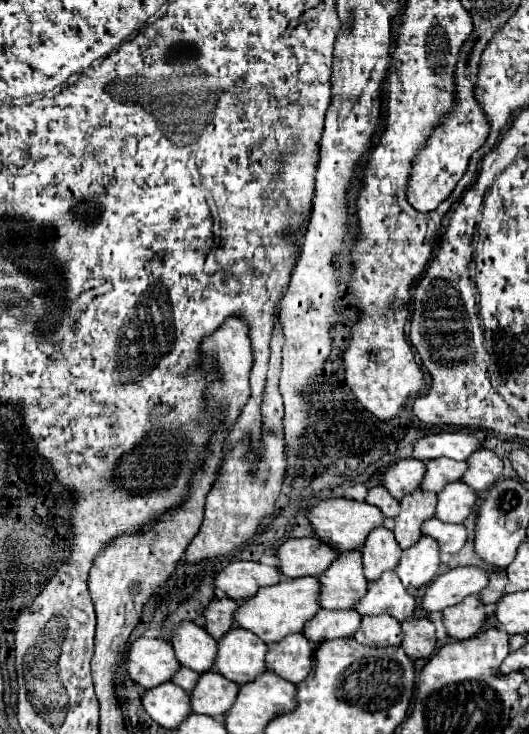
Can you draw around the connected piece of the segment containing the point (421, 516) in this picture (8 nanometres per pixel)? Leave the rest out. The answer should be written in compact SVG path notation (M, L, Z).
M415 490L401 498L401 512L399 516L395 516L393 528L395 540L401 548L409 548L411 544L415 544L415 540L421 536L419 524L423 524L423 520L433 516L435 504L437 494L425 490Z

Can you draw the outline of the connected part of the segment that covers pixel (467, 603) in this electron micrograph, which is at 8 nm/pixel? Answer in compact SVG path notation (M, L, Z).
M467 596L455 606L449 606L443 610L443 624L451 638L465 640L475 636L483 622L487 620L487 612L483 602L477 596Z

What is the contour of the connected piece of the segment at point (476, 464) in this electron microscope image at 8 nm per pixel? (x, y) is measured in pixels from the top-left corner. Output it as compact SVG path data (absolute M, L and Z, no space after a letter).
M479 448L477 452L473 452L467 458L467 464L469 468L461 480L475 492L487 490L491 484L495 484L501 478L501 472L503 472L503 460L495 452L485 448Z

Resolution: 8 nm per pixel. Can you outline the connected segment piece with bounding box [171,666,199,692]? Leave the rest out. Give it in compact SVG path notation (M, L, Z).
M179 668L179 672L175 672L173 674L173 678L171 678L171 682L173 684L177 684L177 686L181 686L183 690L191 690L193 686L195 686L195 680L199 678L199 674L195 672L195 670L191 670L191 668Z

